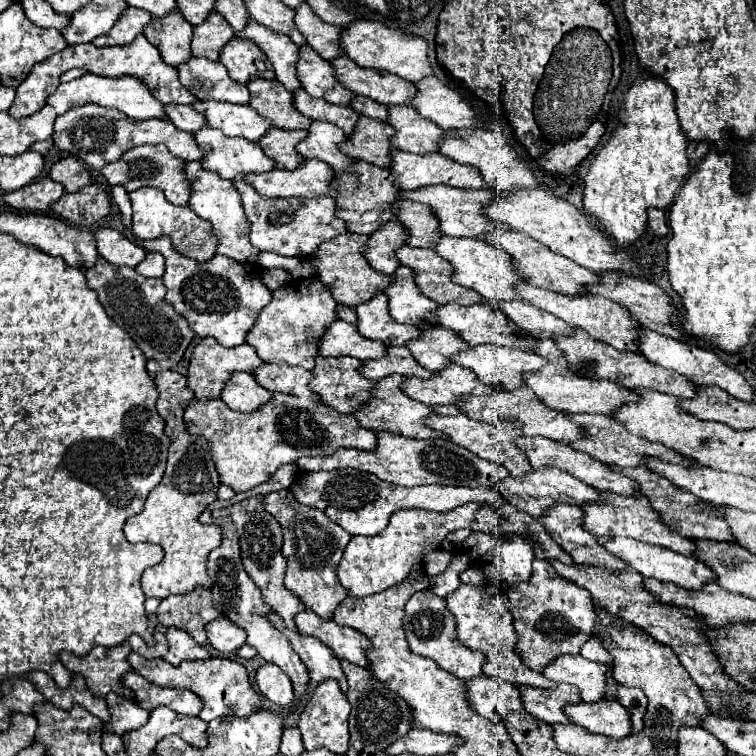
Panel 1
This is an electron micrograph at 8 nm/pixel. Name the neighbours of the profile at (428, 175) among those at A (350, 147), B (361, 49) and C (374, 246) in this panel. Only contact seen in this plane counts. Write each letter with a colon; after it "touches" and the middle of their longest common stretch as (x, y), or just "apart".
A: touches (391, 158)
B: apart
C: apart

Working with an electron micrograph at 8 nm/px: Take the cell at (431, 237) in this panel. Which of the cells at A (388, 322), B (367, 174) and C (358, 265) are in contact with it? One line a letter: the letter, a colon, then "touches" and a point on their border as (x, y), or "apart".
A: apart
B: touches (396, 207)
C: apart

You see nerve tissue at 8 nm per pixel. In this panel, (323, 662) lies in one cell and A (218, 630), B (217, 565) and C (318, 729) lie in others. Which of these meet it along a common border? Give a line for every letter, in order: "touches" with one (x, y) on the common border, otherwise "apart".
A: apart
B: touches (291, 645)
C: touches (336, 682)

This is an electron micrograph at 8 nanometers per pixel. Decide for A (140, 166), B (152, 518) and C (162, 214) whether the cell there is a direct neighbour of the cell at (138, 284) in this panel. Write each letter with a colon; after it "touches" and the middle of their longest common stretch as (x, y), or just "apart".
A: apart
B: touches (164, 370)
C: apart

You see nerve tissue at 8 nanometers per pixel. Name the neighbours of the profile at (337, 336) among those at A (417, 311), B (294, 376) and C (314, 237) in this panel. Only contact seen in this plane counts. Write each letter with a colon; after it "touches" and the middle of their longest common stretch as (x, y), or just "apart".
A: apart
B: apart
C: apart

